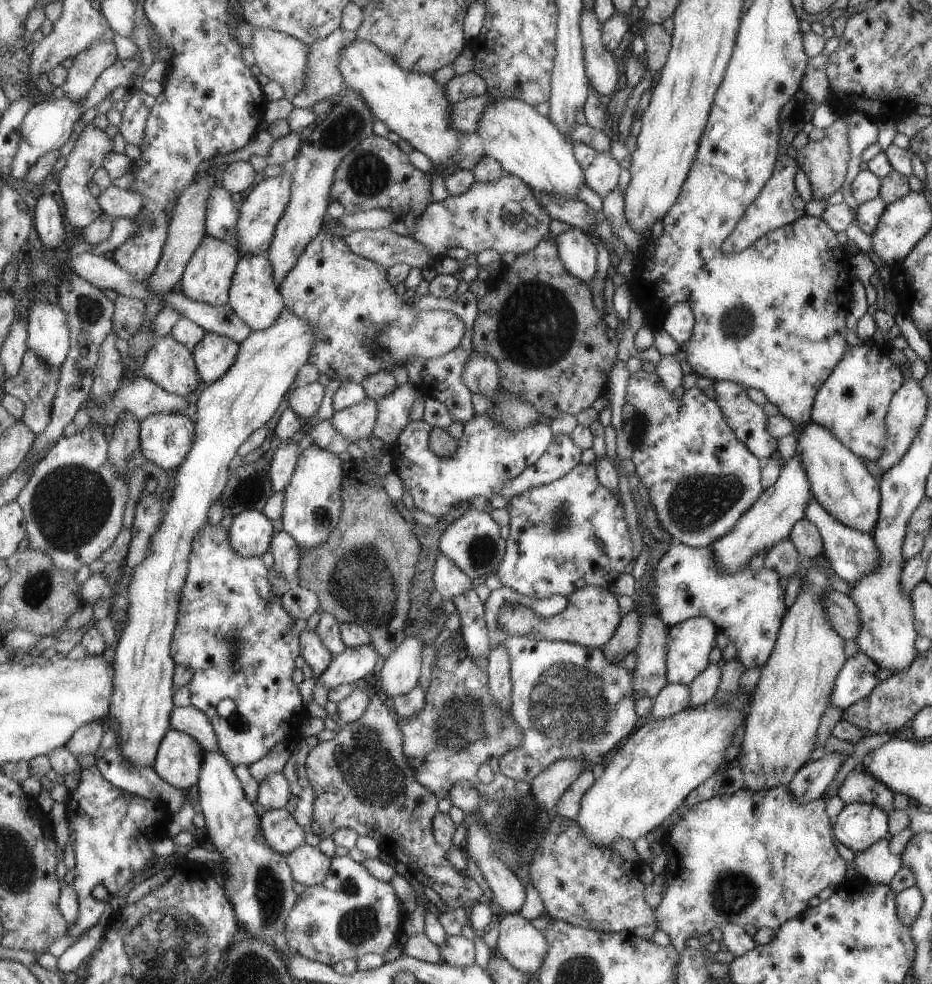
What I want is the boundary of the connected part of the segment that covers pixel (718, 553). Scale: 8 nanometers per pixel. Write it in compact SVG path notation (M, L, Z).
M794 454L782 463L777 481L770 488L764 488L759 500L740 518L733 530L709 545L709 551L713 558L717 558L719 568L725 574L735 574L743 570L743 566L748 566L753 556L756 557L761 552L767 553L771 546L788 538L793 526L804 518L805 506L809 504L811 497L812 487L805 474L805 466Z

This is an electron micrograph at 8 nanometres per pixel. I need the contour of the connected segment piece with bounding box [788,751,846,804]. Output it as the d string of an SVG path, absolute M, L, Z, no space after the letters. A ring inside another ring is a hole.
M826 751L825 756L819 760L810 760L801 766L788 783L793 800L805 804L820 799L845 759L845 753Z

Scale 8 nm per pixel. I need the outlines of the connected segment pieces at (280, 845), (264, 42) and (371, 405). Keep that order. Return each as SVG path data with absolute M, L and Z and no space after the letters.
M286 807L269 809L262 814L261 834L265 842L280 854L293 853L293 850L303 846L307 831Z
M255 26L252 31L251 48L255 52L256 66L269 80L274 80L281 85L288 100L295 99L301 93L301 90L305 88L310 46L293 36L271 30L271 28Z
M369 397L359 404L335 412L331 419L343 436L357 444L374 434L378 420L378 402Z

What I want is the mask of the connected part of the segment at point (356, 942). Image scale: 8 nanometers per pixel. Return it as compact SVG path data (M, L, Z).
M348 854L332 860L331 871L325 882L309 886L302 894L299 894L297 904L289 914L284 936L292 952L333 967L340 961L359 960L370 953L384 956L387 950L405 935L405 930L402 928L407 918L408 913L405 912L401 898L397 895L392 882L383 882L371 876L363 863L356 862Z

